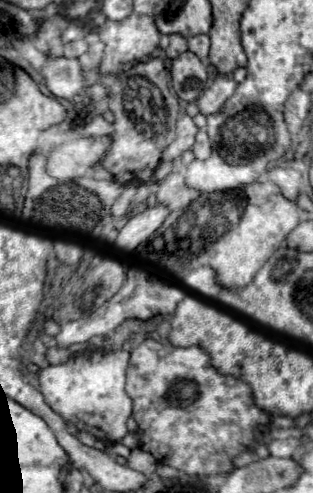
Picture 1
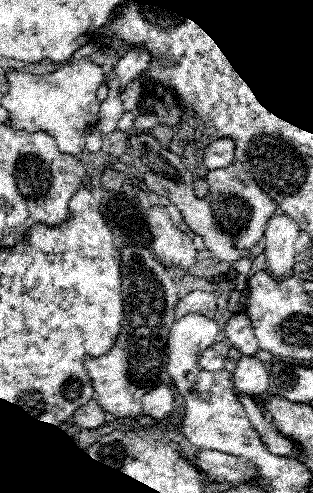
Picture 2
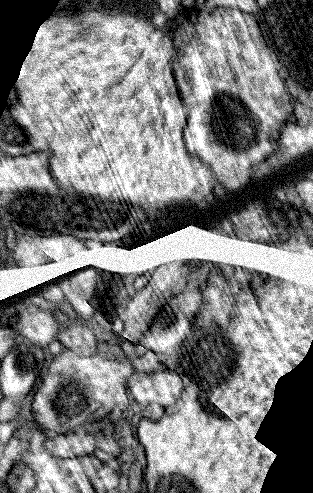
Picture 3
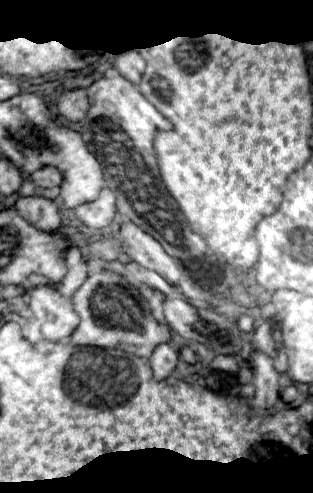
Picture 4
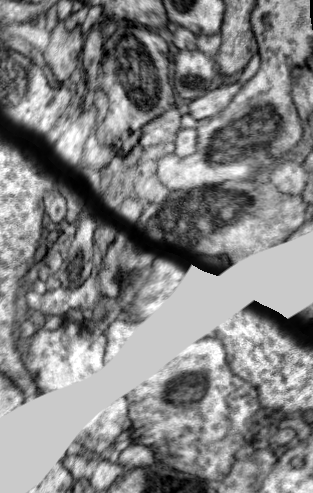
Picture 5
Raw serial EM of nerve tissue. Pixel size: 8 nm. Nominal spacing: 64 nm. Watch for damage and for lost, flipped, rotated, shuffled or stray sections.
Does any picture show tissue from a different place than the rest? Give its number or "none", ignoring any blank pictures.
none

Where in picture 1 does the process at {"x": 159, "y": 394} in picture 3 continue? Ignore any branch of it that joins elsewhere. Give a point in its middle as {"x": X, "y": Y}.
{"x": 74, "y": 161}

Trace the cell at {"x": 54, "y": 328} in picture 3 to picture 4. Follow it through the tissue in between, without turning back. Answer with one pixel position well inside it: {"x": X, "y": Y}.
{"x": 5, "y": 178}

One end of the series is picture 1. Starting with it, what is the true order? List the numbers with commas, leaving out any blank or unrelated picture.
1, 5, 4, 2, 3

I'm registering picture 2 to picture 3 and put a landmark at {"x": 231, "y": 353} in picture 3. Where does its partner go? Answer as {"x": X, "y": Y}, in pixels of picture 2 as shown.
{"x": 264, "y": 140}

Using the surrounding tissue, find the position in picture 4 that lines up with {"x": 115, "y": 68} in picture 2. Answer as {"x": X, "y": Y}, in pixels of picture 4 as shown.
{"x": 281, "y": 384}

